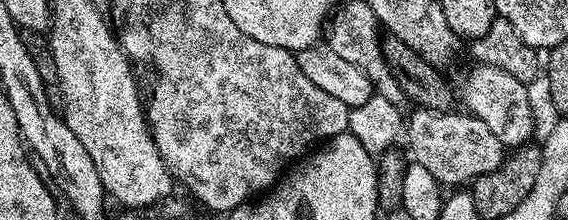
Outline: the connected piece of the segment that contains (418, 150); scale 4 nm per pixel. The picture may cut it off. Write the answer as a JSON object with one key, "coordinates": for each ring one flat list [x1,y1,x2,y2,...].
{"coordinates":[[417,107,408,112,403,127,403,139,409,142,408,154,412,162,423,165,438,183,448,185,456,179,472,181,481,174,491,173,503,160,503,148,499,137,470,113,456,115,456,110,437,112,435,109]]}

